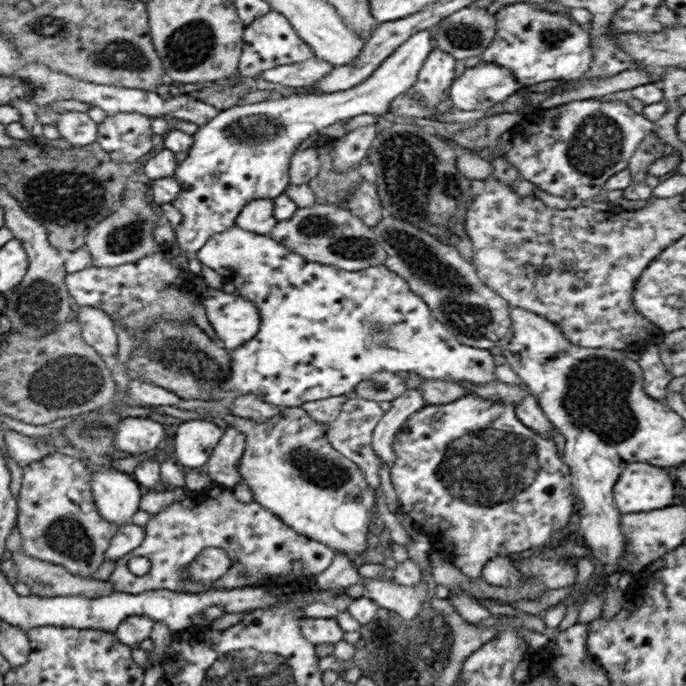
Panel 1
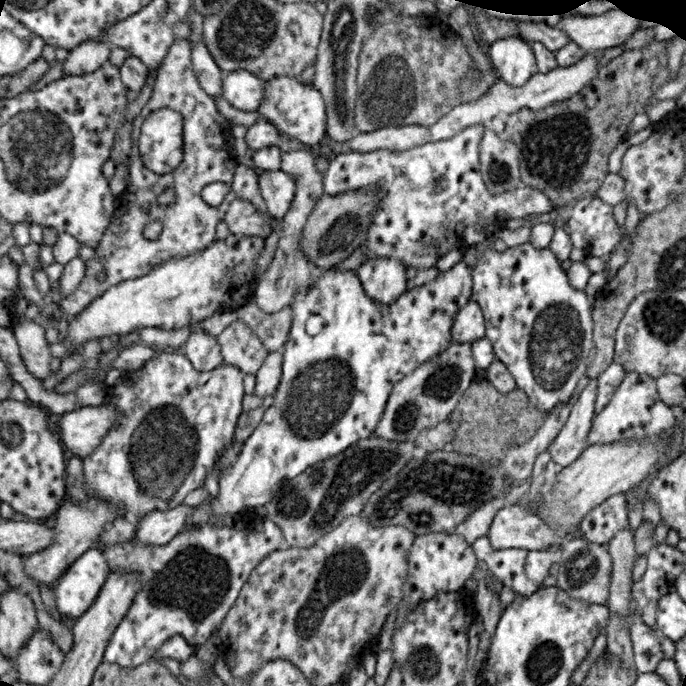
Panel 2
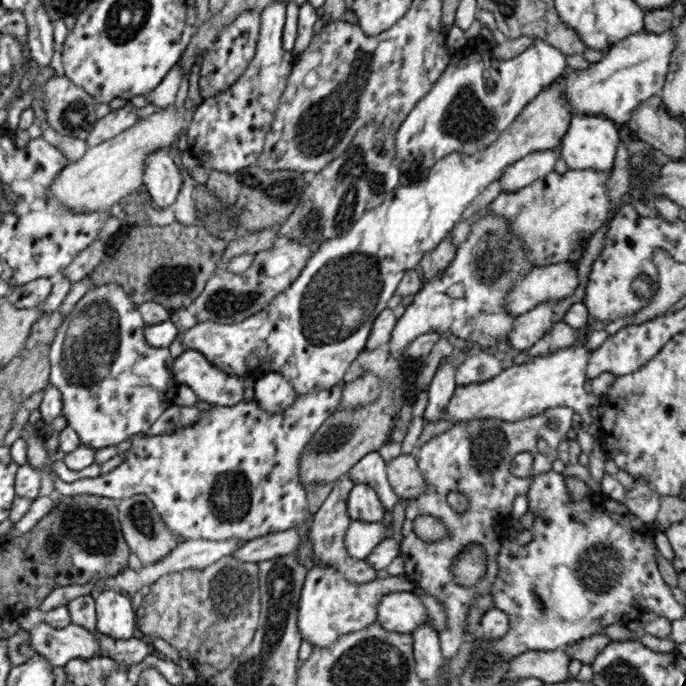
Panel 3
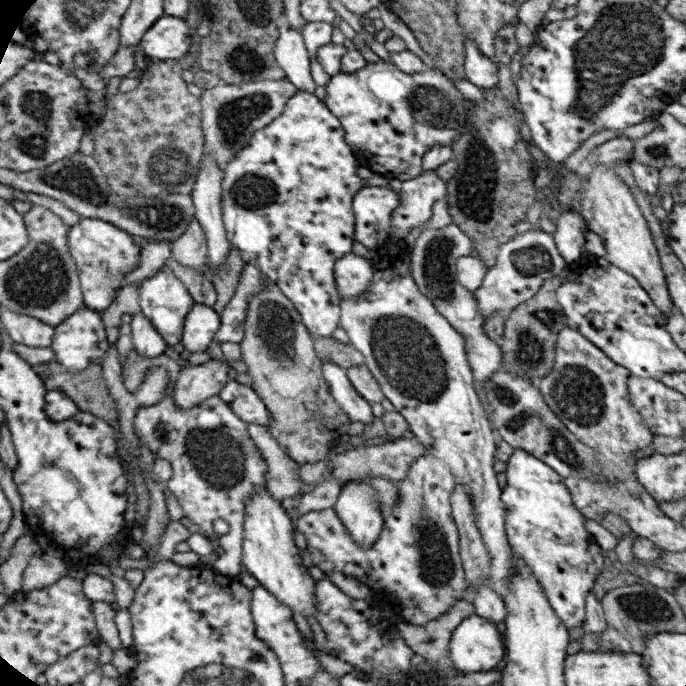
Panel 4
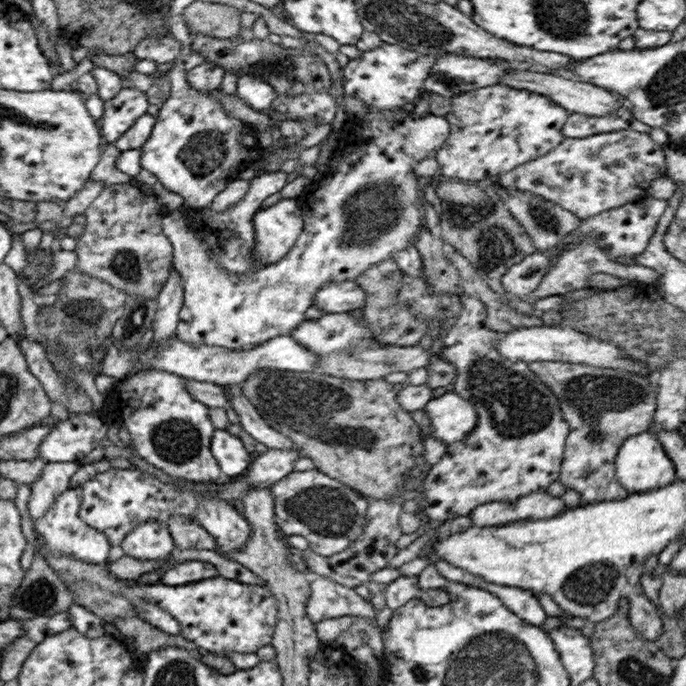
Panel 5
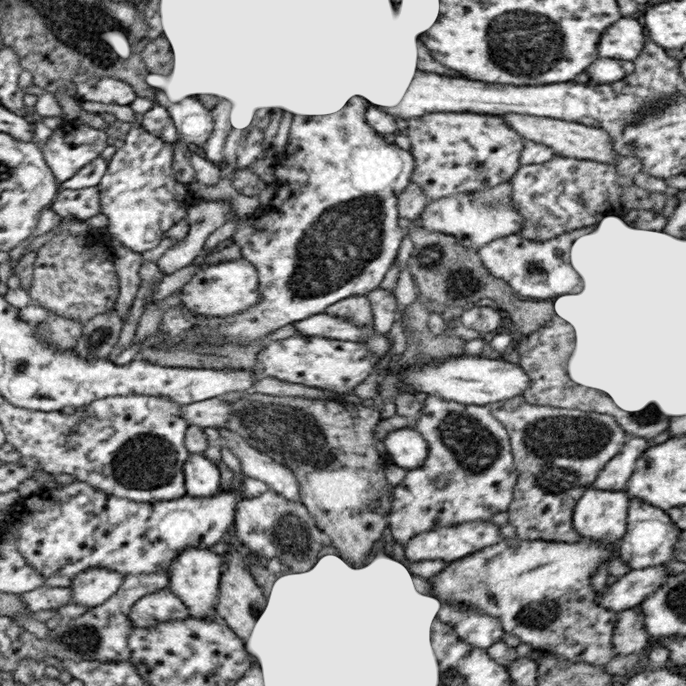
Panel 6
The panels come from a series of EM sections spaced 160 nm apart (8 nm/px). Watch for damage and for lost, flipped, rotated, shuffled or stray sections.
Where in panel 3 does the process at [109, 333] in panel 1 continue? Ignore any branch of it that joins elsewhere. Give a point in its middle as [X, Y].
[266, 546]

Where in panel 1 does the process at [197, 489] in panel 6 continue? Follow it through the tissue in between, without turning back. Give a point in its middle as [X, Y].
[195, 441]

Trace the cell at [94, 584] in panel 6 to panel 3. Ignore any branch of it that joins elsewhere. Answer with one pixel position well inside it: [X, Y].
[400, 611]

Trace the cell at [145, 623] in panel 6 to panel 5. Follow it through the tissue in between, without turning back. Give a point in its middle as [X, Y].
[191, 571]

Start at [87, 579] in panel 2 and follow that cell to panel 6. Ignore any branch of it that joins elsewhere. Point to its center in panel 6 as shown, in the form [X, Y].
[602, 514]

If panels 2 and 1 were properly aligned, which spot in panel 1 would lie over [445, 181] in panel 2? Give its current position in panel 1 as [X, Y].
[136, 294]

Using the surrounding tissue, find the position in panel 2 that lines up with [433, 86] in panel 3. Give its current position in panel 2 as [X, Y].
[232, 609]

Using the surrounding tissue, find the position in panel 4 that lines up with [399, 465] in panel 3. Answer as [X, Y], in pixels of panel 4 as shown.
[223, 362]

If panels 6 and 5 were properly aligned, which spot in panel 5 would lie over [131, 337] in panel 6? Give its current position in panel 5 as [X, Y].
[175, 304]

